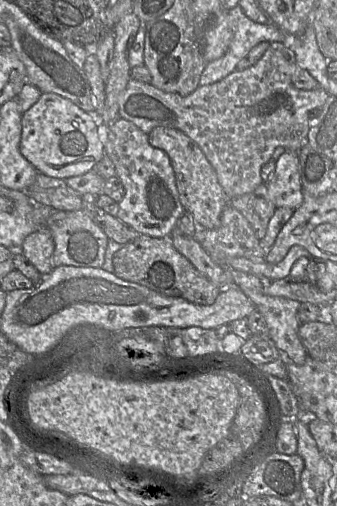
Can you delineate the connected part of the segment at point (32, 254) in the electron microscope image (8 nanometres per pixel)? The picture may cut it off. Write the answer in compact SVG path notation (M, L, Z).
M40 228L30 233L21 245L21 253L36 267L40 274L53 270L52 254L54 240L48 228Z

